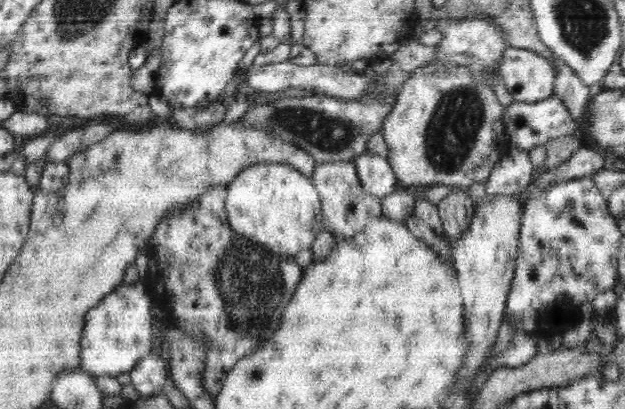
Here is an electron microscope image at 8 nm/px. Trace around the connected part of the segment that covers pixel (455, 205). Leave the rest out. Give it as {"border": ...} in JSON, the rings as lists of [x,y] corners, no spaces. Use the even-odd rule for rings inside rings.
{"border":[[[453,190],[437,204],[440,220],[443,222],[447,238],[458,240],[460,235],[469,227],[474,206],[469,193]]]}

